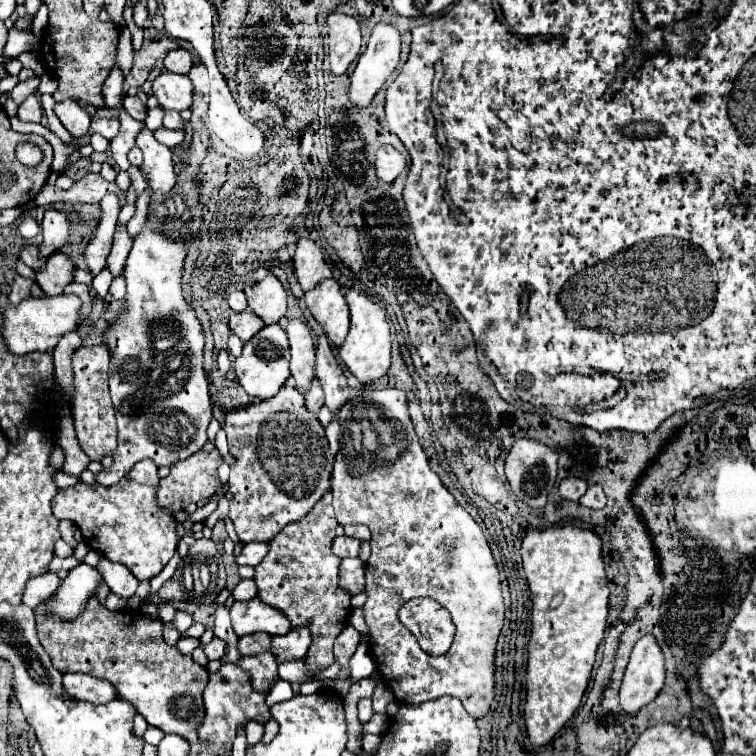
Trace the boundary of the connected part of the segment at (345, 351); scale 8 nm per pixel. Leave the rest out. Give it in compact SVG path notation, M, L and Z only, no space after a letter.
M345 288L345 300L351 310L351 330L347 340L343 342L339 356L345 362L345 366L351 370L353 376L357 376L363 384L367 384L373 378L383 376L389 370L391 364L391 332L385 318L385 312L365 294L355 292L353 288Z

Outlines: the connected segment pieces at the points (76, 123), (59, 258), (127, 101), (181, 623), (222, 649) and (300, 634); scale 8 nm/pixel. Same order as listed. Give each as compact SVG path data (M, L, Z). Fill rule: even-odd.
M63 100L55 104L55 114L61 120L61 124L73 134L73 136L85 136L91 124L89 114L73 100Z
M55 252L47 258L45 270L37 274L37 284L41 286L41 290L47 296L57 296L57 294L63 292L63 288L67 284L73 282L73 272L75 270L77 270L77 266L67 254Z
M125 96L125 98L123 98L123 110L125 110L129 116L133 116L135 120L139 120L139 122L143 122L145 116L147 116L145 106L141 104L141 100L139 100L137 96Z
M177 611L177 614L175 615L175 618L173 619L173 624L179 632L184 633L187 629L194 623L193 618L189 616L186 612Z
M213 636L213 640L203 650L205 650L205 654L207 654L209 660L219 660L221 656L227 654L227 642L221 640L221 638L217 638L217 636Z
M301 626L301 630L291 628L289 634L273 638L271 652L275 654L277 662L283 662L283 660L303 658L307 654L309 646L311 646L311 634L309 634L309 630L305 630L305 626Z

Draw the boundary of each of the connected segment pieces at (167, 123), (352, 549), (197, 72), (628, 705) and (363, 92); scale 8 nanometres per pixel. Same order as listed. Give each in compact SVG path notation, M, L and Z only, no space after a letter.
M167 110L165 116L163 116L163 126L165 126L165 128L171 128L171 130L183 128L183 118L179 116L179 112L175 112L175 110Z
M337 536L333 540L333 554L339 558L347 558L347 556L357 556L359 554L359 540L351 538L351 536Z
M193 66L189 72L189 78L193 82L195 92L199 94L209 94L209 74L205 66Z
M653 634L637 640L619 692L625 712L635 714L641 706L649 704L665 684L665 656Z
M377 22L371 30L369 42L365 52L359 56L357 66L351 74L351 88L349 88L349 98L355 106L367 106L375 92L385 84L385 80L395 72L397 64L399 64L399 52L401 52L401 34L397 30L395 24L389 22Z

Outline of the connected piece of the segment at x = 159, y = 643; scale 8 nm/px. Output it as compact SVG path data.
M97 598L89 600L89 608L75 622L45 618L43 604L35 608L35 616L41 644L59 672L85 672L109 680L117 688L117 694L129 700L151 726L197 744L197 726L201 726L201 718L205 716L201 688L207 686L209 672L195 664L191 656L165 644L161 620L151 622L141 610L131 608L111 612Z

